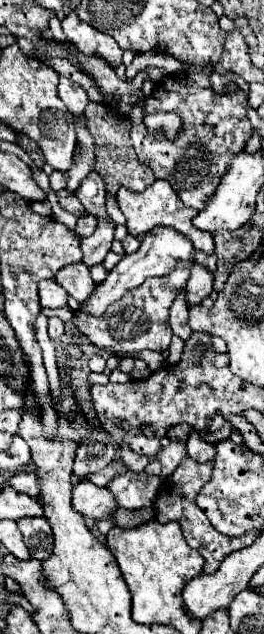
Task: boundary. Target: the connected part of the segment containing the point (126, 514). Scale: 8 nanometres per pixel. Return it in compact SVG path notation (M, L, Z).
M117 509L115 511L115 523L119 525L119 527L137 527L137 525L141 525L141 523L145 523L145 521L151 521L151 519L155 519L155 513L153 513L153 509L135 509L135 511L131 511L131 509Z

